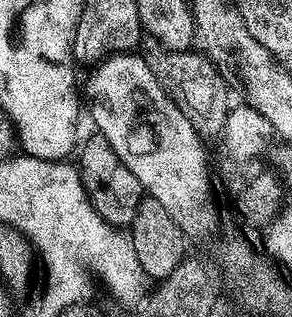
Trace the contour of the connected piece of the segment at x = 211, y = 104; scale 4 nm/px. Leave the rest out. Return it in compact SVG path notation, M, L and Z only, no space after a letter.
M146 35L140 44L140 54L142 59L148 65L148 69L152 69L152 73L156 73L156 77L160 81L160 85L169 95L170 100L184 113L184 117L188 117L188 121L192 121L192 125L203 137L221 136L222 126L226 124L226 114L230 112L232 100L230 100L230 91L228 81L216 69L216 65L201 50L191 49L189 51L173 51L164 45L160 45L160 41L156 41L156 37Z

